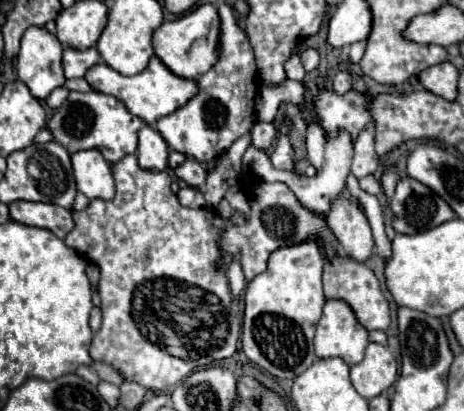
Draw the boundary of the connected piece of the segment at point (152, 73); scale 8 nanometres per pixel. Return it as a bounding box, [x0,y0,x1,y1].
[83,56,195,124]

